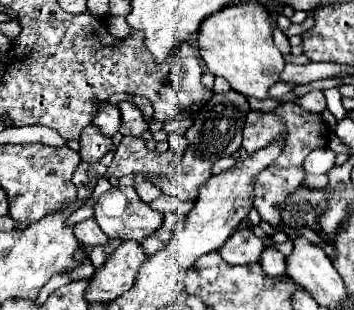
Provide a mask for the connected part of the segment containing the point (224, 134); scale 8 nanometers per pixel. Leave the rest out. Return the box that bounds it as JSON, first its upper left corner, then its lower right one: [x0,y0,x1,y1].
[150,90,250,204]

